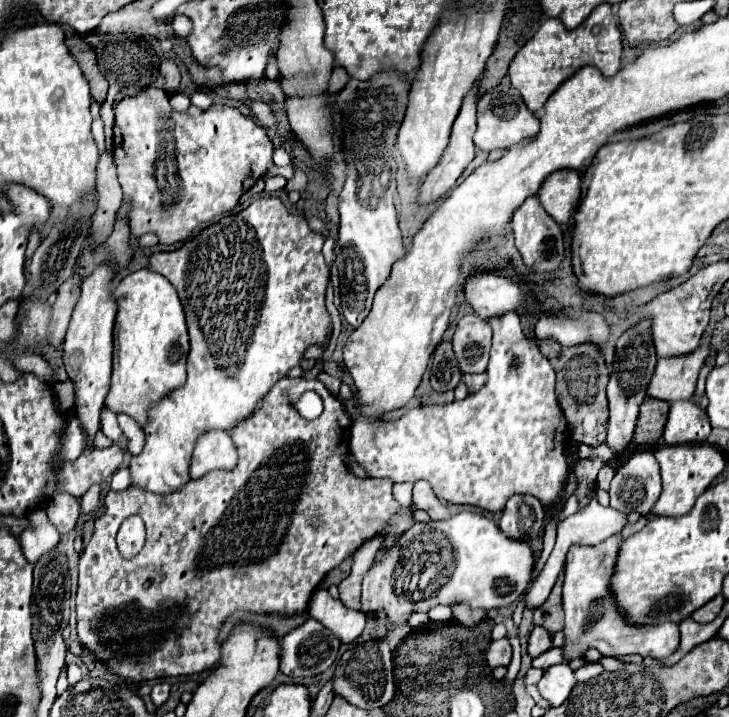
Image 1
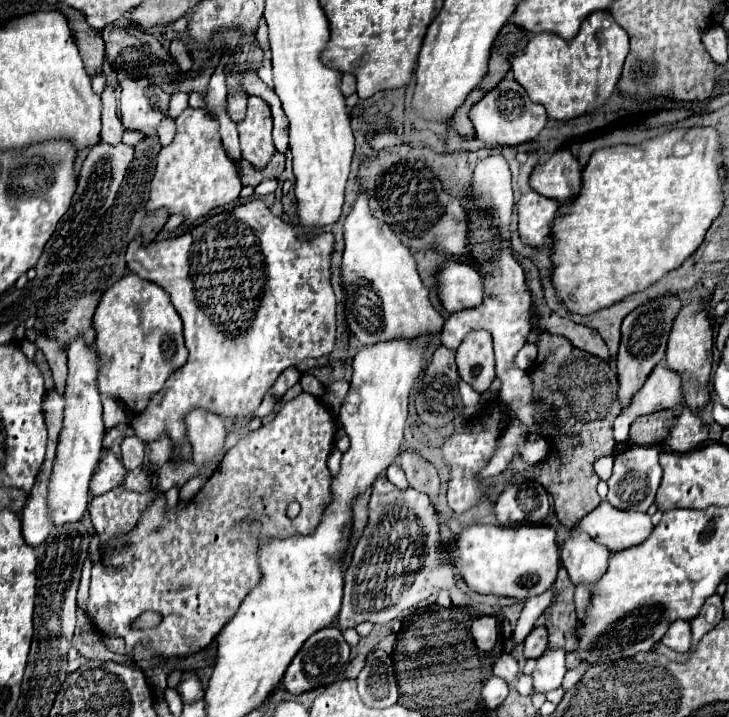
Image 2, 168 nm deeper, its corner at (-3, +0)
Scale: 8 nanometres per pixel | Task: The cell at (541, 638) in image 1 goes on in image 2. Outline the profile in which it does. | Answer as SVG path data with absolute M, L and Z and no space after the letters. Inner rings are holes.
M537 626L531 630L531 634L523 642L525 658L539 658L547 650L547 628Z

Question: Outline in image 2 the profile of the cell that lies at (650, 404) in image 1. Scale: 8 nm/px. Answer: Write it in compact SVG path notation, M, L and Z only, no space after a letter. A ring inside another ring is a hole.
M661 410L657 414L641 416L631 424L629 440L639 446L657 446L667 438L671 422L673 410Z

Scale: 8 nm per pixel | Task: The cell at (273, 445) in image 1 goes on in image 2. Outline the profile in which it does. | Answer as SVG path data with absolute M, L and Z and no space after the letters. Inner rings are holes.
M301 394L297 398L293 398L291 402L287 402L281 412L269 422L269 424L263 424L259 430L253 430L251 434L247 434L243 440L239 440L237 446L233 446L225 458L221 460L219 464L219 470L205 482L205 486L193 496L193 500L187 504L187 508L173 508L171 512L165 512L165 496L159 496L157 500L153 500L153 504L149 506L149 510L145 512L145 516L141 518L141 522L137 524L137 528L133 528L125 540L117 540L117 544L113 548L107 548L101 556L99 556L99 562L93 566L93 572L91 572L91 590L89 590L89 600L87 600L87 606L85 606L85 614L87 618L95 624L97 630L101 630L105 636L109 638L125 638L127 642L127 656L133 656L133 646L141 640L141 638L149 638L151 640L151 646L157 654L159 660L169 660L169 658L187 658L187 656L193 656L201 650L205 650L213 638L221 632L221 628L237 614L239 610L239 604L245 600L245 596L259 584L261 580L261 572L259 572L259 566L257 566L257 542L259 538L263 536L273 536L273 538L285 538L289 534L309 534L317 528L319 520L321 520L321 514L325 510L325 504L329 502L331 498L331 492L329 492L329 482L331 482L331 474L327 470L327 454L331 452L333 448L333 436L335 436L335 416L321 404L319 398L311 396L311 394ZM289 502L299 502L301 504L301 512L297 518L287 518L285 516L285 508ZM143 612L159 612L163 616L161 624L157 628L151 628L151 630L133 630L133 622L139 618L139 614Z

